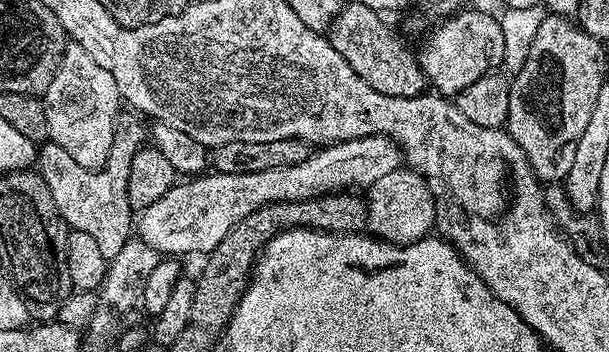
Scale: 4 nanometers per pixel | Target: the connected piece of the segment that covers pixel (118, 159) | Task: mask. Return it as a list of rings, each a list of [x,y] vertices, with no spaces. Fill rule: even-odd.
[[[122,113],[116,119],[114,145],[110,149],[110,157],[103,167],[91,168],[78,165],[62,145],[48,141],[39,148],[35,170],[46,181],[46,189],[50,189],[50,197],[54,197],[54,205],[64,218],[65,224],[73,231],[86,233],[86,237],[94,237],[98,249],[102,249],[102,257],[111,261],[118,257],[122,245],[127,243],[134,231],[134,212],[126,185],[130,173],[130,161],[134,161],[134,153],[138,153],[146,143],[146,123],[136,113]]]

